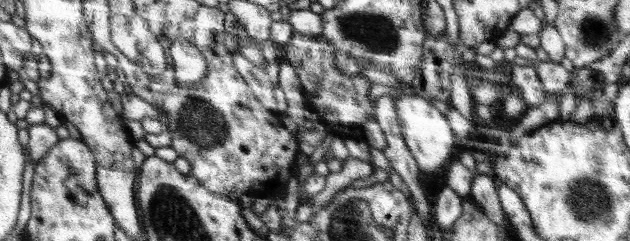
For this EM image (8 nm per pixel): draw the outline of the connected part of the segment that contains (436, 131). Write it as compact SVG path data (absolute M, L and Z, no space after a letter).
M404 94L396 99L396 116L405 140L404 144L416 160L420 171L430 172L442 166L442 163L450 157L450 151L454 147L455 132L450 129L451 125L448 125L447 117L422 97Z

